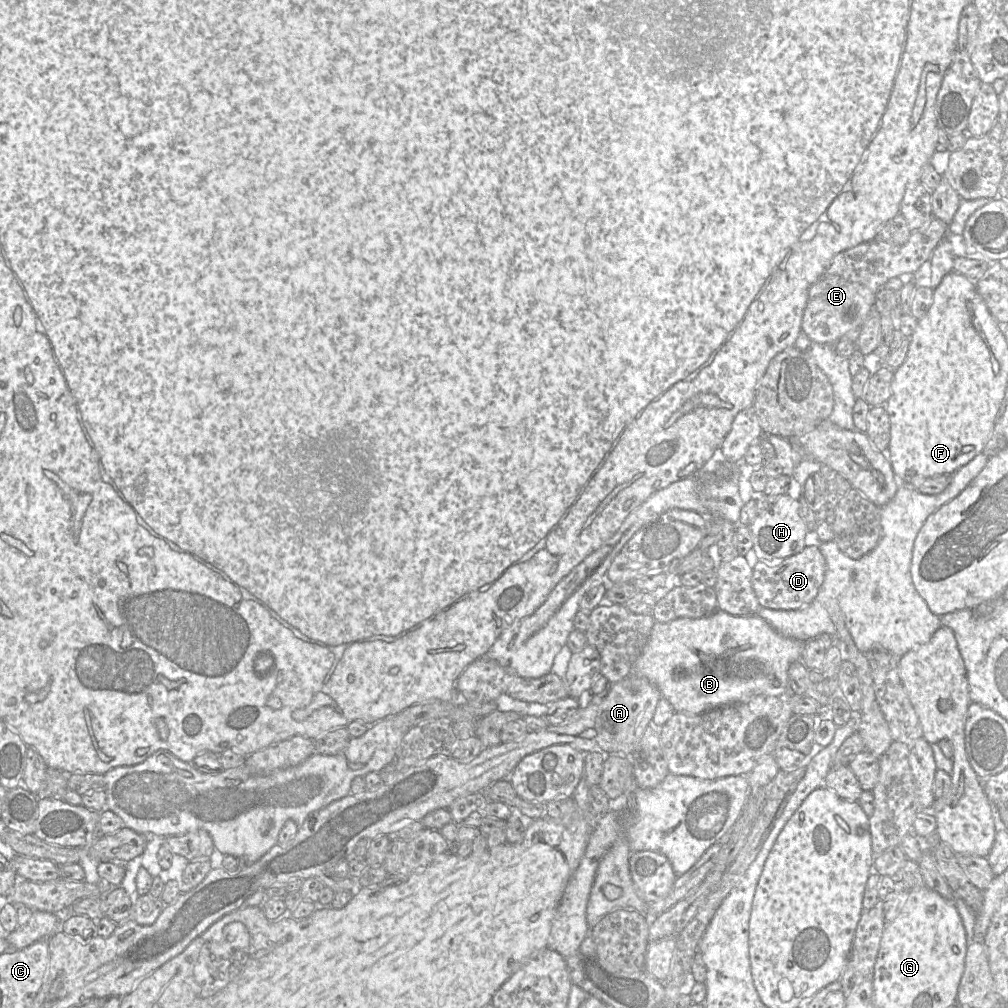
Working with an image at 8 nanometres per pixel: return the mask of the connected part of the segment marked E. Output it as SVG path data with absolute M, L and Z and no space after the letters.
M938 218L913 231L904 245L876 239L838 254L821 278L810 288L802 319L802 332L813 342L835 344L848 332L859 331L874 312L876 293L891 278L912 275L945 238L949 224Z

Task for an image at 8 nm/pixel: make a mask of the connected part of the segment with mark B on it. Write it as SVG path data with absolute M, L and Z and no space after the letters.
M717 609L712 614L702 618L678 618L669 622L655 622L643 651L634 665L634 675L645 677L660 691L662 698L667 699L675 712L685 714L701 714L717 707L733 703L749 701L757 695L781 695L790 691L788 669L796 661L801 661L805 641L780 634L765 619L758 615L734 616L723 610Z

